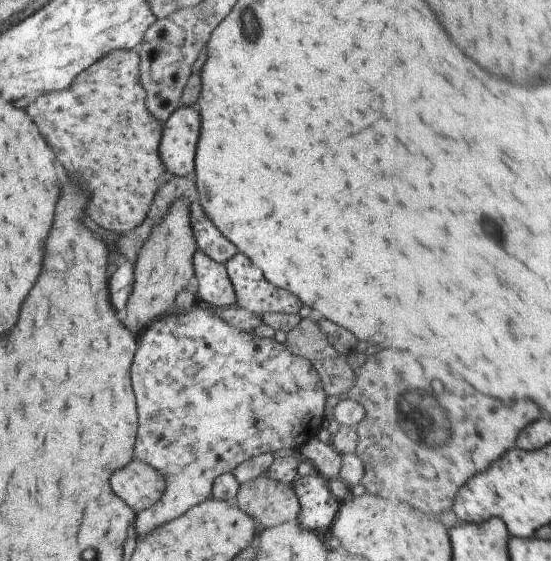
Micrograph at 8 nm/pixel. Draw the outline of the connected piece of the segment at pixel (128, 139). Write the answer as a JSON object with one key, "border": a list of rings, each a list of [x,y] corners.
{"border":[[[114,50],[108,52],[107,55],[103,55],[99,60],[91,63],[83,72],[80,72],[74,77],[65,90],[58,90],[56,95],[52,95],[52,92],[44,92],[43,95],[39,94],[36,97],[36,111],[34,111],[34,103],[26,105],[24,111],[28,113],[28,117],[32,119],[32,123],[34,123],[34,113],[36,113],[36,127],[40,129],[42,137],[46,139],[46,143],[54,149],[56,159],[58,159],[58,163],[64,167],[66,175],[68,175],[68,177],[74,177],[74,179],[76,179],[76,185],[82,181],[82,189],[88,193],[88,201],[86,201],[84,213],[86,213],[98,227],[108,229],[108,231],[116,231],[116,233],[124,233],[124,231],[134,229],[144,219],[151,204],[151,199],[155,195],[156,188],[162,185],[162,181],[164,177],[167,177],[167,173],[157,152],[162,123],[156,121],[156,118],[153,118],[146,109],[145,91],[139,82],[139,57],[136,53],[131,50]]]}

